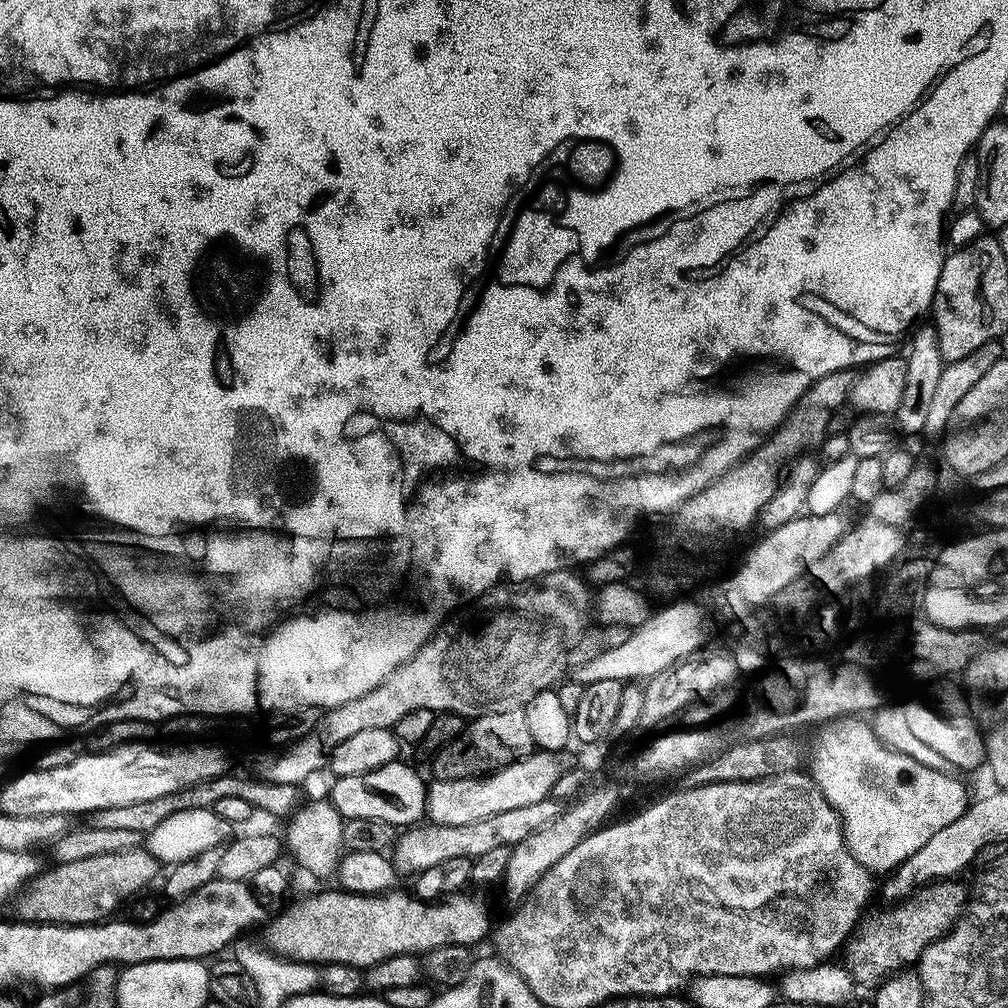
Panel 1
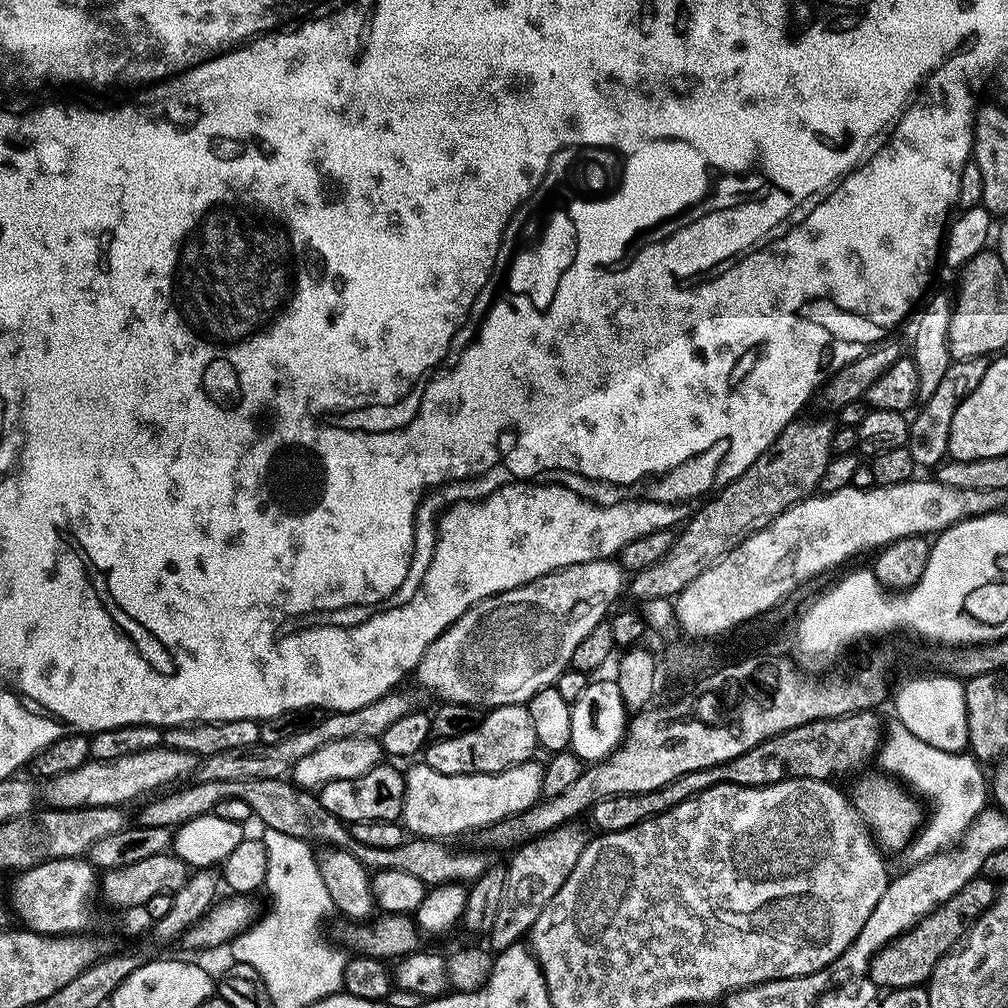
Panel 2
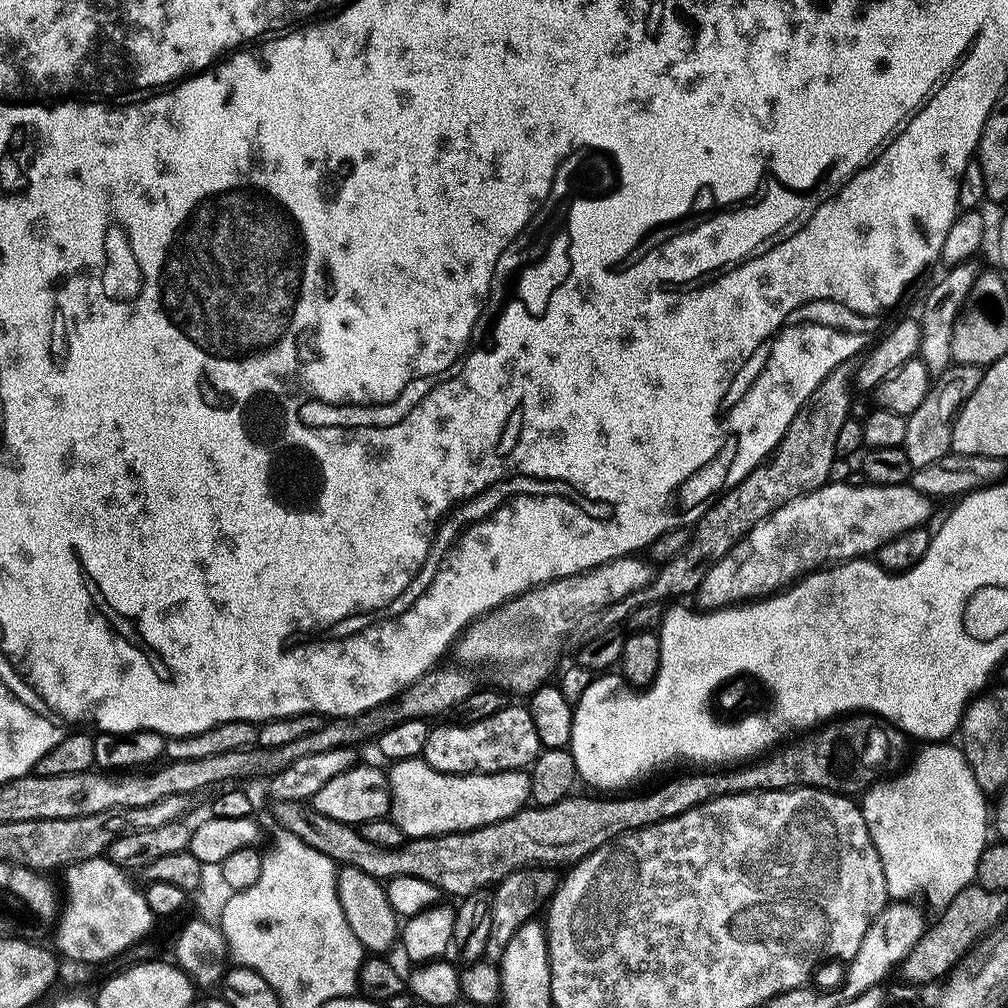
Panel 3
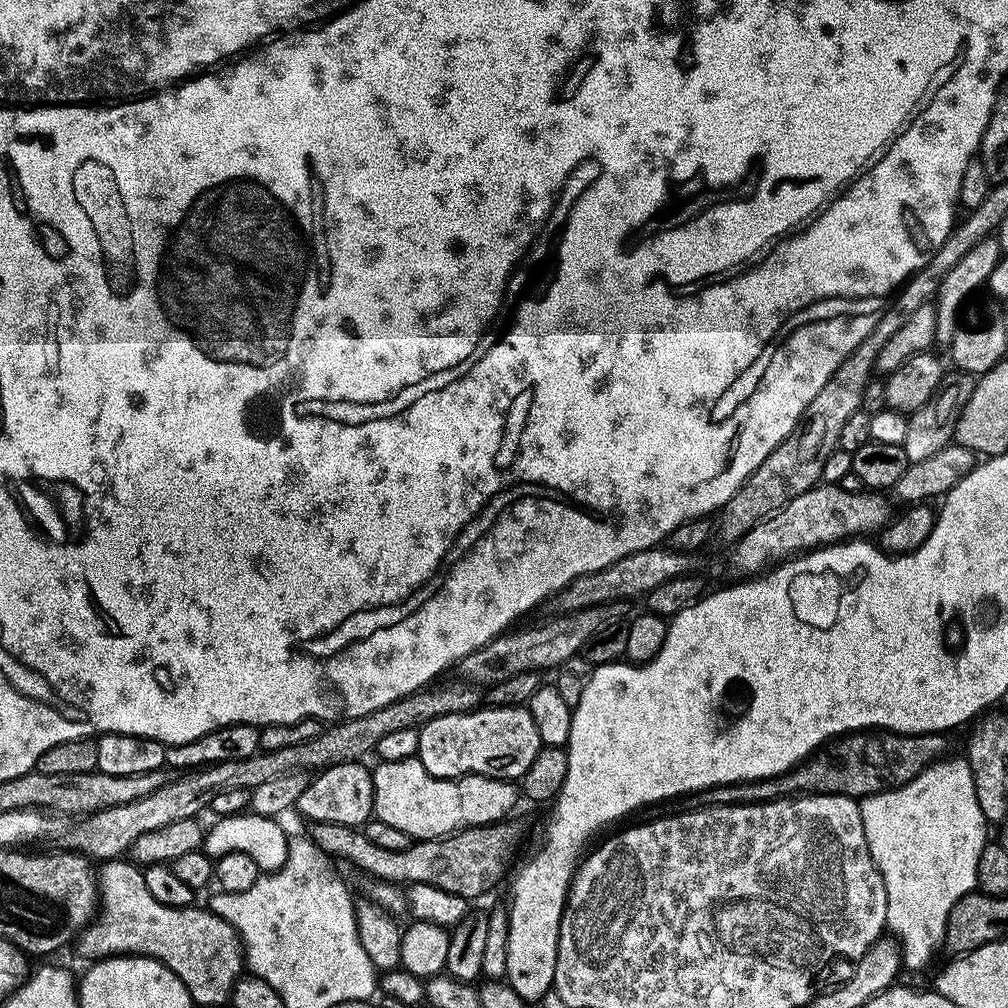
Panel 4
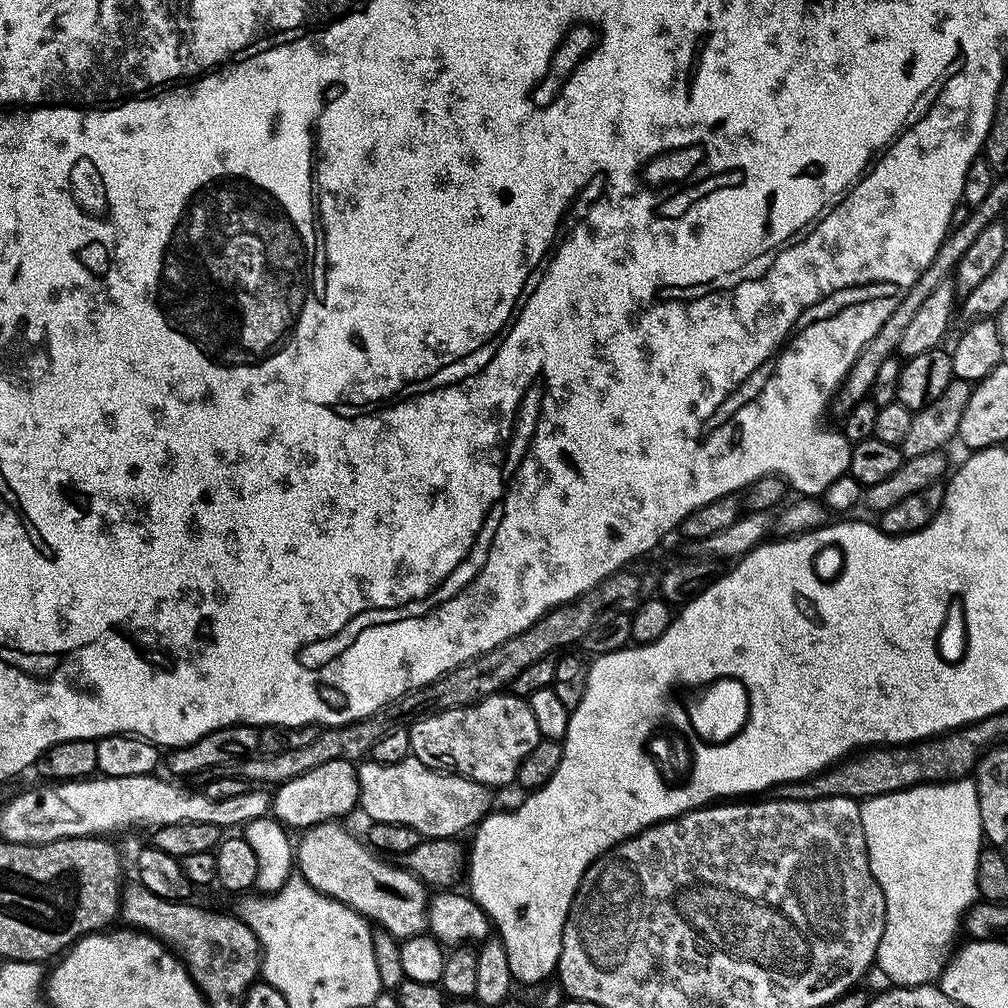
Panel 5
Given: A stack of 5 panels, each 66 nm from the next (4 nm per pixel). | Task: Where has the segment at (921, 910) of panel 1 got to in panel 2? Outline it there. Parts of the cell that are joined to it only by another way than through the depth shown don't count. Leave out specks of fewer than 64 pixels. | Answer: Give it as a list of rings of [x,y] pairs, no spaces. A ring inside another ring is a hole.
[[[985,878],[972,880],[960,893],[954,895],[948,902],[930,913],[916,928],[910,929],[904,936],[897,937],[892,944],[881,950],[872,960],[870,979],[880,990],[919,988],[927,985],[938,966],[938,962],[942,962],[942,958],[946,958],[960,947],[964,937],[968,935],[968,929],[973,924],[977,924],[980,921],[980,916],[986,914],[994,906],[997,895],[998,888],[993,881]]]

